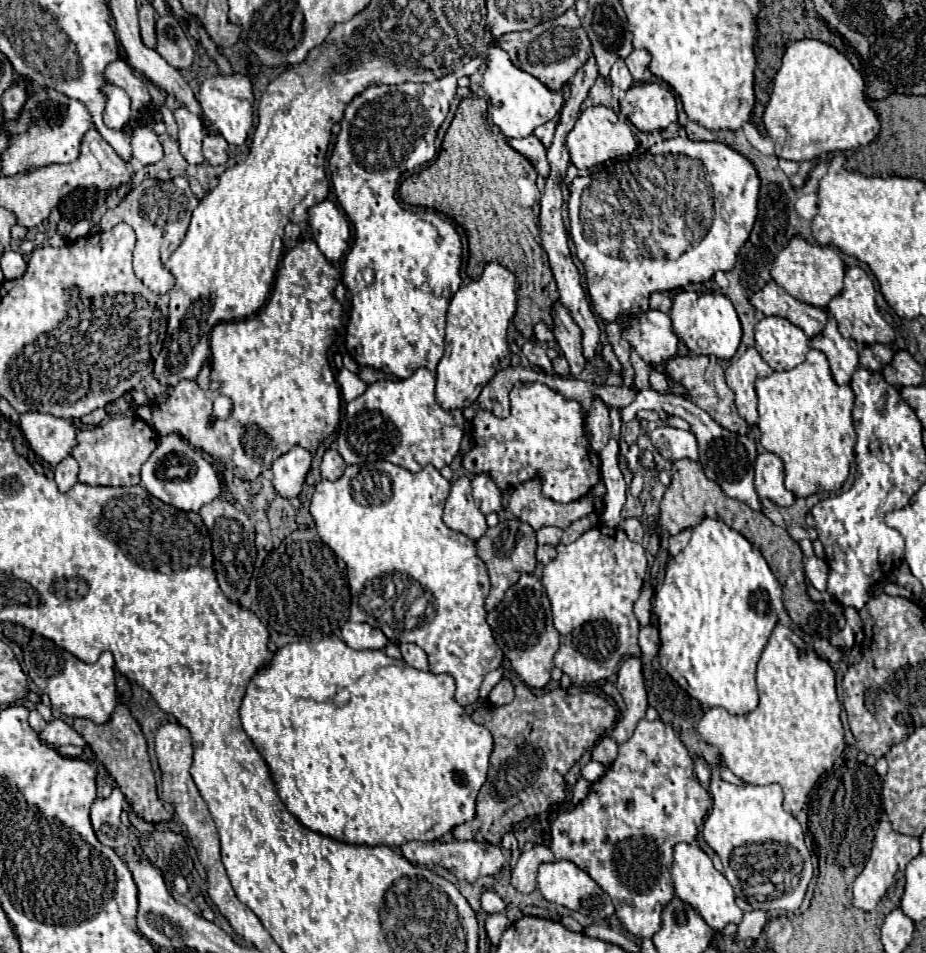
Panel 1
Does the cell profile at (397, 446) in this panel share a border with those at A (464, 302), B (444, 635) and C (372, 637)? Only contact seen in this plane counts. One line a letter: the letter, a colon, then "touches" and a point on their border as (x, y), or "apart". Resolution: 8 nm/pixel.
A: touches (438, 403)
B: touches (396, 465)
C: apart

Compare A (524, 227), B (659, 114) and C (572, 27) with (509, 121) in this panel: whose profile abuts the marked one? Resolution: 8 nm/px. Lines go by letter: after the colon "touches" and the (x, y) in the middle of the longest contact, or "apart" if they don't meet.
A: touches (491, 122)
B: apart
C: touches (523, 69)

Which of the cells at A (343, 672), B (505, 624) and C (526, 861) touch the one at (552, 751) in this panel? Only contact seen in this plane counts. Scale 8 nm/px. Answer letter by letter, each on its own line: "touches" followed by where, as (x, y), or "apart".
A: touches (487, 771)
B: touches (525, 684)
C: apart

